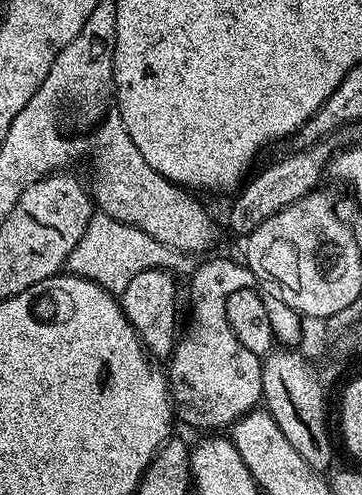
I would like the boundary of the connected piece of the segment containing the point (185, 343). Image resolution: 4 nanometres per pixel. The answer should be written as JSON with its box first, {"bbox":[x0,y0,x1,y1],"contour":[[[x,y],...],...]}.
{"bbox":[165,257,263,431],"contour":[[[215,257],[212,261],[200,260],[194,271],[190,274],[189,281],[191,281],[191,322],[187,325],[187,330],[182,330],[181,336],[175,342],[175,348],[171,350],[171,356],[169,358],[169,364],[166,366],[165,372],[167,374],[167,384],[171,391],[171,399],[173,402],[173,413],[176,418],[179,417],[187,425],[192,425],[195,429],[207,429],[203,431],[223,431],[228,427],[235,424],[236,421],[240,421],[244,415],[250,413],[252,409],[256,408],[263,400],[263,362],[260,354],[255,353],[251,349],[245,347],[245,343],[241,343],[241,339],[237,339],[237,335],[231,330],[231,324],[229,323],[229,315],[226,314],[226,303],[229,299],[229,295],[233,291],[239,291],[241,289],[250,289],[254,286],[255,280],[251,274],[250,269],[246,264],[240,263],[239,265],[235,261],[230,261],[227,257]]]}

